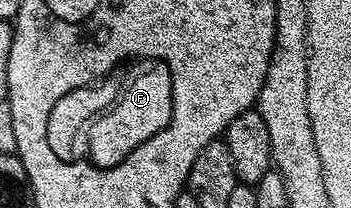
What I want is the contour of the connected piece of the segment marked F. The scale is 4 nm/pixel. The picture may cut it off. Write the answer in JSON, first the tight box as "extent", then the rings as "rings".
{"extent":[47,58,173,168],"rings":[[[140,58],[132,61],[127,68],[124,74],[116,73],[90,86],[82,86],[69,92],[53,108],[51,118],[47,121],[47,143],[58,158],[79,160],[84,154],[87,157],[84,159],[90,165],[104,168],[115,166],[141,144],[145,144],[145,140],[157,136],[157,132],[166,128],[173,112],[173,80],[169,64],[165,64],[159,58]]]}

